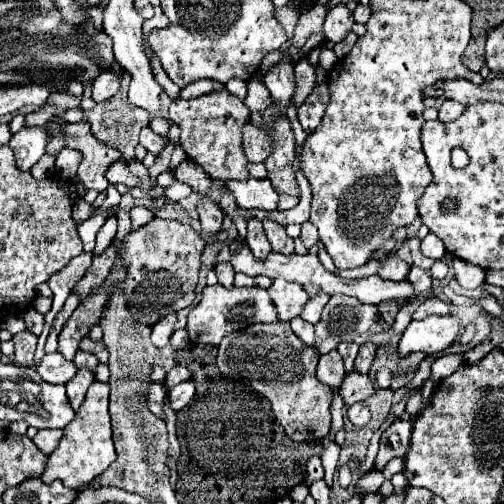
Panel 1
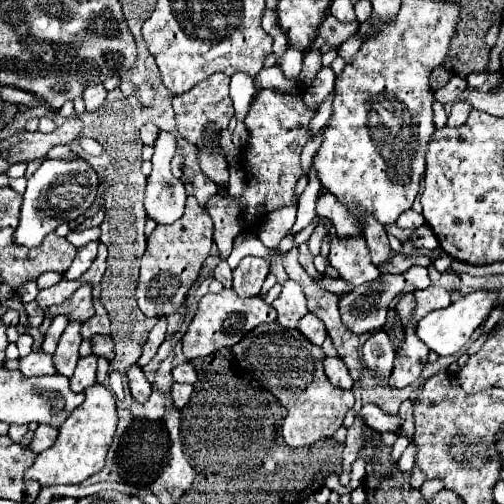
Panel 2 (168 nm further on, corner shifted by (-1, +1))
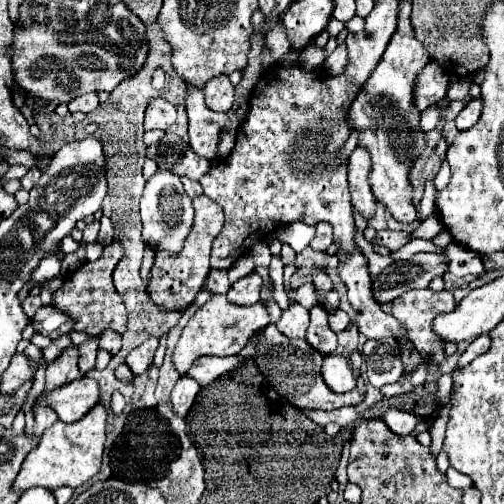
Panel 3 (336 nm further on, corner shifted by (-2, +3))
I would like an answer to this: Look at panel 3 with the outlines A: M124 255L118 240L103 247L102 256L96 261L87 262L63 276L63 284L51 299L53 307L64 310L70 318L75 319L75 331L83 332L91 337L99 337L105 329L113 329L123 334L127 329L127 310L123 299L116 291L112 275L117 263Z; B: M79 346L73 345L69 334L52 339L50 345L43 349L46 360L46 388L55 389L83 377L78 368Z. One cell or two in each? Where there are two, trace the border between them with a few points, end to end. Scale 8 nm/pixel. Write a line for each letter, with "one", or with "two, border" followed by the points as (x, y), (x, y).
A: one
B: two, border (72, 345), (67, 346), (55, 359), (46, 364)

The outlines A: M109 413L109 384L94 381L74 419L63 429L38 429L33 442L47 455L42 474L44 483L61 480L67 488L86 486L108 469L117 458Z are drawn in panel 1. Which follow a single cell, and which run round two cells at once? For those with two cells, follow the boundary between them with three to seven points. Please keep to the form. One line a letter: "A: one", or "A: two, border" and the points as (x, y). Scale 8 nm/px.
A: two, border (63, 429), (56, 447), (47, 455)

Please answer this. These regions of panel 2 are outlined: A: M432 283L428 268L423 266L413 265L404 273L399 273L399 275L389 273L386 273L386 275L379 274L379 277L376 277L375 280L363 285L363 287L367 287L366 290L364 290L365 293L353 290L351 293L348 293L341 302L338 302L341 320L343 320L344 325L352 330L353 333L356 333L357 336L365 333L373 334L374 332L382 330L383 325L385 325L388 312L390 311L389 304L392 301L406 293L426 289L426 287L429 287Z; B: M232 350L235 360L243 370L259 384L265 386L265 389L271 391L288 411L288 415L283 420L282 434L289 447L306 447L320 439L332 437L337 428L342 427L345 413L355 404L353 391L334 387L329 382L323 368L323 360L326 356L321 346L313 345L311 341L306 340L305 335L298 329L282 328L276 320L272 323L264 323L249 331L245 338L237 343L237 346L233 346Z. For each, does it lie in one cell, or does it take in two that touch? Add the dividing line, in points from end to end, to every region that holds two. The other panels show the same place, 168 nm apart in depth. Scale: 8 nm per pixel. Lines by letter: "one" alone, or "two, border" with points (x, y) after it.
A: one
B: one

